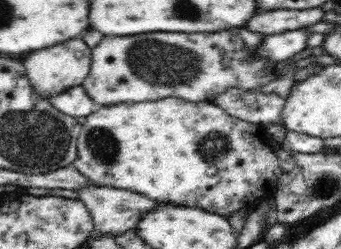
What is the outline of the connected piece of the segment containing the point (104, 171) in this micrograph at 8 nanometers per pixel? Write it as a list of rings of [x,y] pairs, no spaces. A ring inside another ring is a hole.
[[[176,97],[145,103],[118,103],[98,106],[84,119],[73,168],[95,186],[131,190],[152,200],[181,202],[186,207],[198,207],[226,217],[230,212],[244,209],[244,204],[252,200],[254,184],[268,178],[274,186],[285,173],[278,164],[279,145],[264,124],[234,118],[214,103],[188,103]]]

